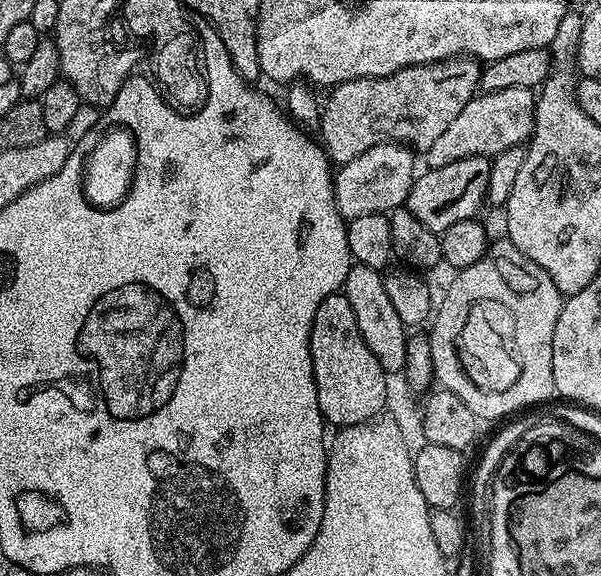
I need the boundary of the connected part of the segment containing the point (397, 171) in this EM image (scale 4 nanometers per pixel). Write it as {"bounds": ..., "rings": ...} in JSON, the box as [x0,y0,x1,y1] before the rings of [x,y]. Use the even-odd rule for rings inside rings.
{"bounds":[332,142,416,222],"rings":[[[391,142],[372,146],[372,150],[364,150],[364,154],[352,158],[352,162],[341,165],[332,179],[336,206],[343,220],[349,222],[377,212],[390,214],[395,208],[403,207],[416,179],[413,155],[407,145]]]}

